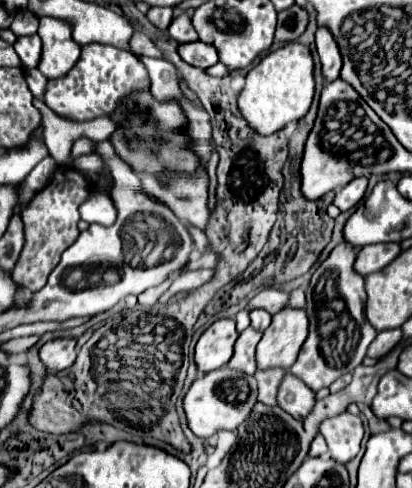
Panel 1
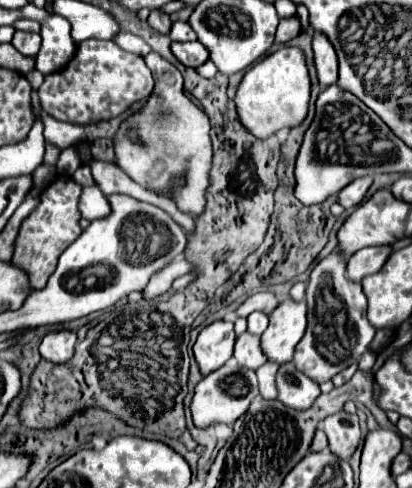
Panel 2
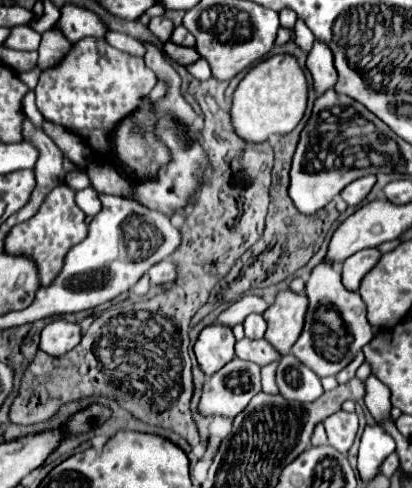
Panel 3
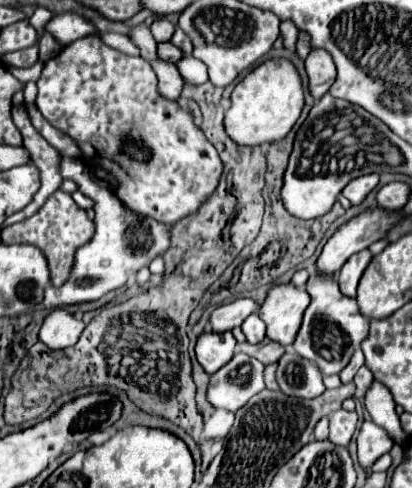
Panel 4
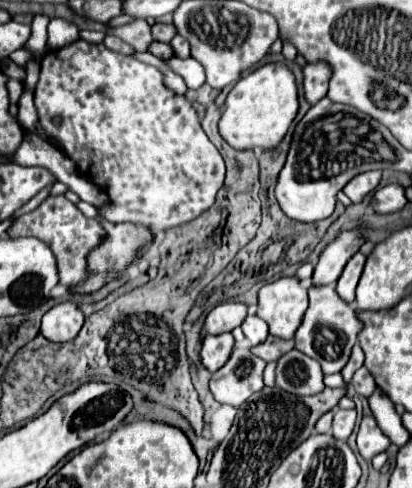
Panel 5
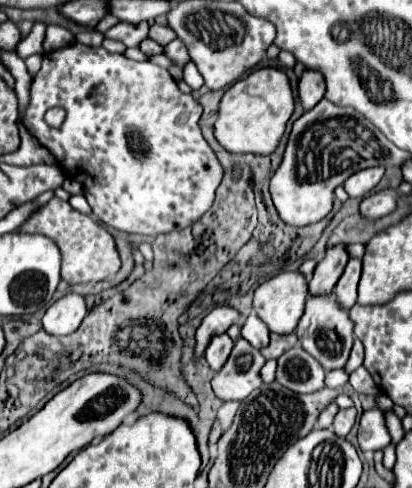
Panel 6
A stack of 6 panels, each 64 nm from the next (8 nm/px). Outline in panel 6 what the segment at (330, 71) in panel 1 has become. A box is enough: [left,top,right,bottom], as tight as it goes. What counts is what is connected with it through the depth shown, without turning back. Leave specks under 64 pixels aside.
[298,68,326,110]

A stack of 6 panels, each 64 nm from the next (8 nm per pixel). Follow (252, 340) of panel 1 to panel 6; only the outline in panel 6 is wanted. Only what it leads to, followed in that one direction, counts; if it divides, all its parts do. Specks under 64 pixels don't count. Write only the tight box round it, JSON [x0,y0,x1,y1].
[260,334,296,360]

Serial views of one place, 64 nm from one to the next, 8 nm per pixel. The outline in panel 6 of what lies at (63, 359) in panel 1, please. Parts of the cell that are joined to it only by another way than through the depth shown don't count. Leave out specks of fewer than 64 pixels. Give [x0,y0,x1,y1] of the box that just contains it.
[42,294,88,336]

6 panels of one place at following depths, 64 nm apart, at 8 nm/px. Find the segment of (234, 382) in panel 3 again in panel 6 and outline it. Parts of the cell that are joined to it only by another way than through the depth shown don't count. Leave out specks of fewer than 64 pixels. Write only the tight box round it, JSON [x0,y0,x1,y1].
[212,338,266,402]

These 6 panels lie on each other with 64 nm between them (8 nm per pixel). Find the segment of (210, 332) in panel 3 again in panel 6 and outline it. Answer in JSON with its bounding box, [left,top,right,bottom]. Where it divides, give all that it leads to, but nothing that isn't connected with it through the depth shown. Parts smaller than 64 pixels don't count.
[204,334,234,372]

